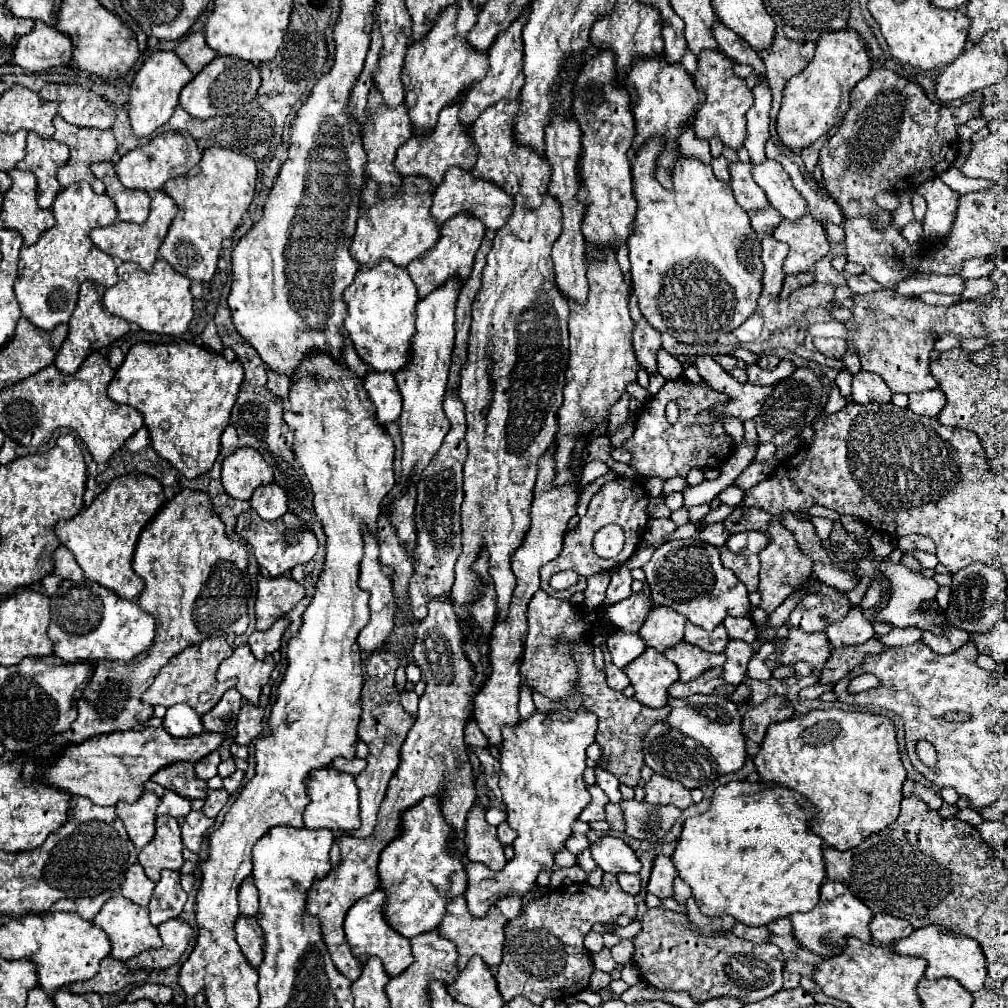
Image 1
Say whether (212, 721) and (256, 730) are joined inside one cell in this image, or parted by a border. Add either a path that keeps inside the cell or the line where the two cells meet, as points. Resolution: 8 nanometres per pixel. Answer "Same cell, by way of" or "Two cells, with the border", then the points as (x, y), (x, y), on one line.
Two cells, with the border (233, 736), (235, 733), (238, 714), (240, 713), (241, 707), (243, 706), (244, 702)

